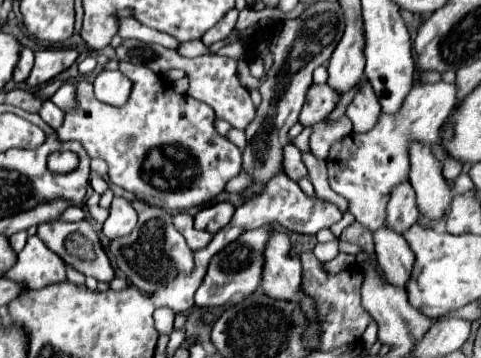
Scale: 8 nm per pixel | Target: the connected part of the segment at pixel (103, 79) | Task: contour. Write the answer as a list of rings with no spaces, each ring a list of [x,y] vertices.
[[[100,71],[94,79],[94,95],[98,101],[108,105],[122,105],[130,95],[130,79],[126,79],[120,71]]]

